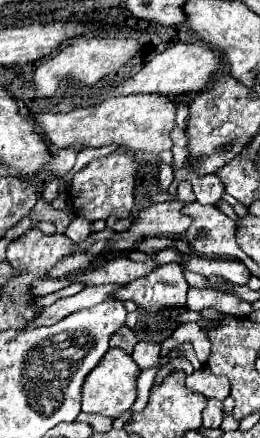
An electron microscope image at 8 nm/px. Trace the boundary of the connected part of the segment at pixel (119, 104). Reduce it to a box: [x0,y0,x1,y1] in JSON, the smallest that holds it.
[30,93,176,153]

